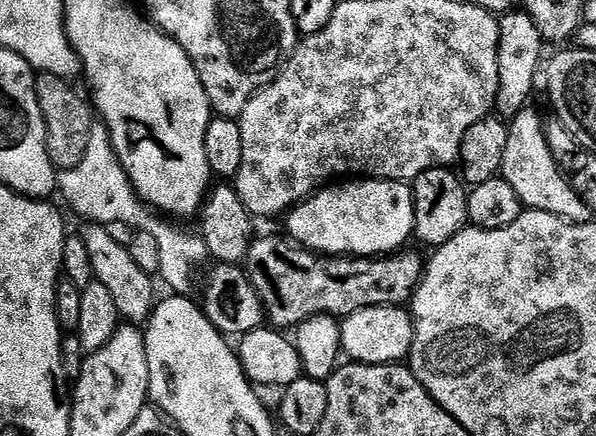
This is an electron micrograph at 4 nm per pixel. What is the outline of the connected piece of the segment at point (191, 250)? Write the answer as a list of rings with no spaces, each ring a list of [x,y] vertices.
[[[102,122],[93,123],[90,142],[86,145],[82,162],[78,162],[78,166],[70,170],[60,172],[56,178],[56,187],[58,196],[81,216],[81,221],[105,226],[110,222],[126,222],[126,226],[150,233],[158,241],[158,250],[162,254],[159,279],[164,279],[172,287],[169,289],[173,293],[187,293],[187,288],[192,284],[192,275],[196,272],[196,264],[209,263],[207,244],[200,234],[179,228],[176,225],[179,223],[157,214],[136,195],[134,186],[114,150],[108,128]]]

